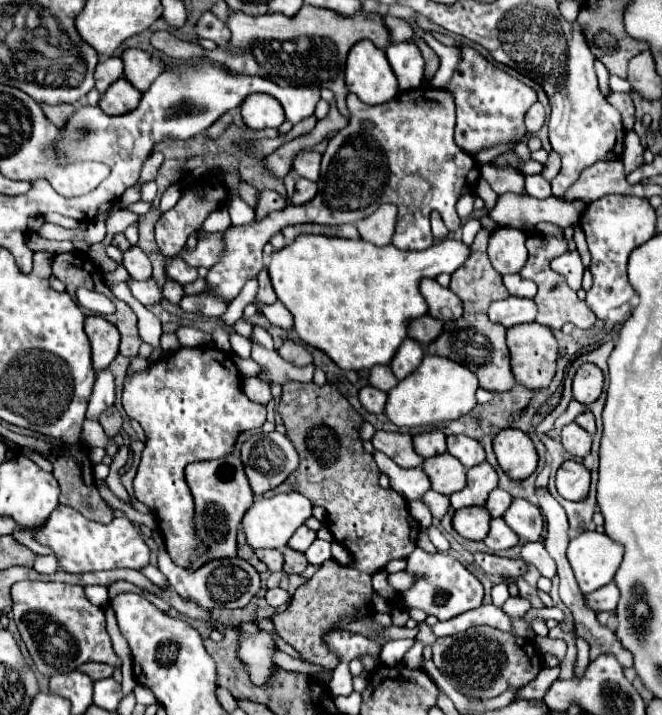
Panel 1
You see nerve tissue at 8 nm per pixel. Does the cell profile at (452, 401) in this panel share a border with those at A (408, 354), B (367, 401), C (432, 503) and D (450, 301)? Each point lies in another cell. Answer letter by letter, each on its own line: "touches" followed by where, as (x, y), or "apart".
A: touches (415, 369)
B: touches (385, 403)
C: apart
D: apart

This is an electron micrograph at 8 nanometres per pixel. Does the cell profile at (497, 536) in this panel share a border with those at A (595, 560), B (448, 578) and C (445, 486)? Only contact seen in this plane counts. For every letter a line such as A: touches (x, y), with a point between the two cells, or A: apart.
A: apart
B: apart
C: apart

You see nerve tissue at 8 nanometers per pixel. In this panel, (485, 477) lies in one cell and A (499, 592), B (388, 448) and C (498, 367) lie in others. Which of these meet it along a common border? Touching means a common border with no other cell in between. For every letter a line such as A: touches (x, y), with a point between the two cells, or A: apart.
A: apart
B: apart
C: apart

